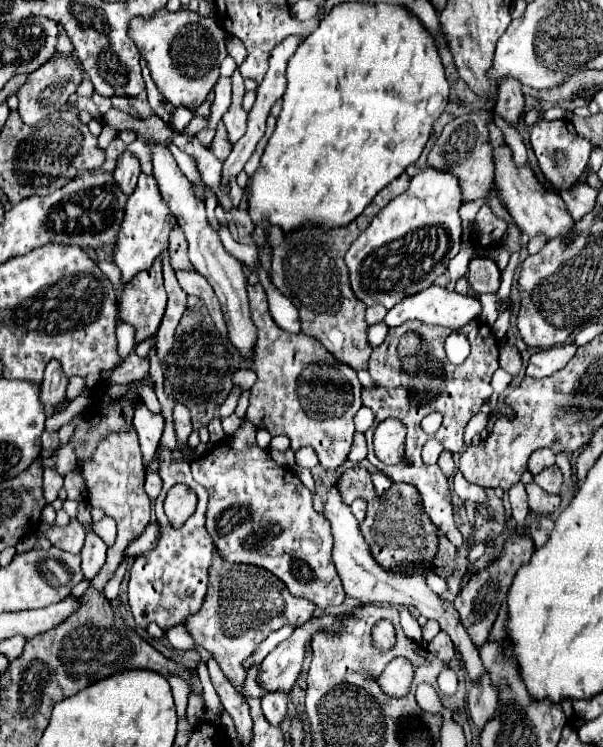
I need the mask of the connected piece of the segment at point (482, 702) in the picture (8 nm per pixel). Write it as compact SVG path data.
M485 676L477 688L469 690L467 710L475 726L483 728L487 720L495 714L495 708L497 708L497 696L495 696L495 690L491 688L489 676Z

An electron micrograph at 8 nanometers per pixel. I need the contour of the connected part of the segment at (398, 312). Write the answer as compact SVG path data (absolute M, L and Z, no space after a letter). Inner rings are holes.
M433 284L431 288L427 290L421 290L413 296L407 296L407 300L395 304L391 310L387 310L387 316L385 316L385 324L387 326L399 326L407 320L421 320L425 324L437 324L437 326L447 326L451 330L457 330L457 328L463 328L465 324L473 322L473 320L479 320L481 318L481 302L479 298L475 296L463 296L455 290L447 290L445 286L437 286Z

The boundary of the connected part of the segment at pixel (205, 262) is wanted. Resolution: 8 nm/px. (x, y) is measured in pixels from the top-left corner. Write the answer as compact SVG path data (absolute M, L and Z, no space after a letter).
M153 148L153 176L159 180L159 188L163 192L163 198L167 200L171 212L175 212L179 228L185 232L185 238L189 242L189 260L195 266L195 270L199 274L203 274L209 284L213 286L219 302L221 302L221 310L225 314L225 322L229 328L229 340L235 348L239 348L241 356L249 358L253 344L255 344L255 328L249 316L249 302L247 302L247 290L245 290L245 276L241 270L241 262L237 258L233 258L221 244L219 234L215 230L211 230L207 218L205 218L205 204L195 196L189 180L185 178L185 174L179 170L173 154L167 148Z

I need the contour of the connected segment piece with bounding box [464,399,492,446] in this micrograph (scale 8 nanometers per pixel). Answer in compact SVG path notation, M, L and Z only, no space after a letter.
M489 399L485 400L481 410L468 422L464 432L464 444L469 446L472 438L486 428L492 410Z

